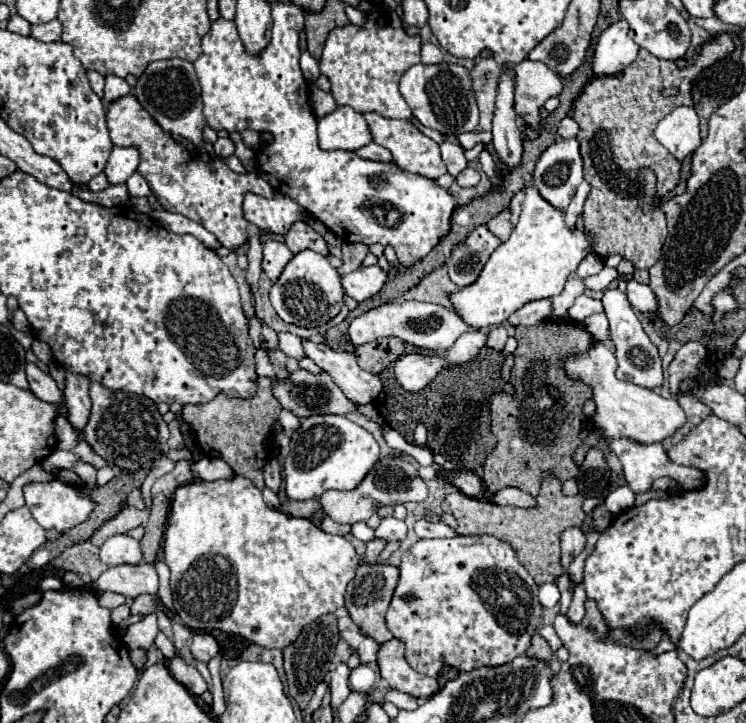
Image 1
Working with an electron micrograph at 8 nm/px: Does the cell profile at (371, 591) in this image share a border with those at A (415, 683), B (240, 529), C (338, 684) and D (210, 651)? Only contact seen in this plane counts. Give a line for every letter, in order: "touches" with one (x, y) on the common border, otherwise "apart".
A: touches (386, 640)
B: touches (349, 582)
C: apart
D: apart

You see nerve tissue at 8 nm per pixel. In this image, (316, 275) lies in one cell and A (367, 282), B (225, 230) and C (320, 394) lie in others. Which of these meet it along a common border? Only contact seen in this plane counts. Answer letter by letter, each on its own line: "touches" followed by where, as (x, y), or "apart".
A: touches (342, 285)
B: apart
C: apart

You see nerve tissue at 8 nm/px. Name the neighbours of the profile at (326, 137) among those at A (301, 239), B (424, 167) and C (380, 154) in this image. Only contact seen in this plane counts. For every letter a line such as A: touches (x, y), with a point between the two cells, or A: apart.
A: apart
B: touches (368, 126)
C: touches (363, 145)

